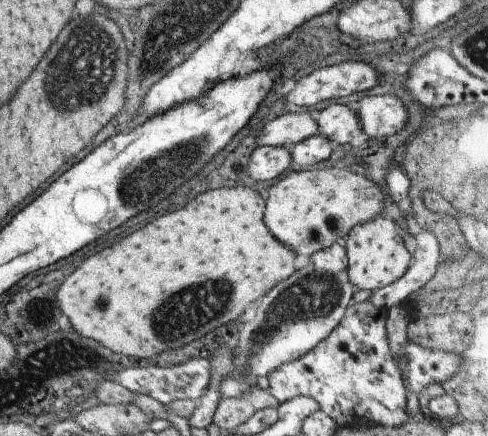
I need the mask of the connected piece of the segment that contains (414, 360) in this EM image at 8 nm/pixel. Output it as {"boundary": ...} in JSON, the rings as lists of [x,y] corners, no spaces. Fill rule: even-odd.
{"boundary":[[[409,339],[404,349],[407,386],[417,394],[431,383],[451,379],[461,367],[462,357],[453,352],[424,348]]]}

